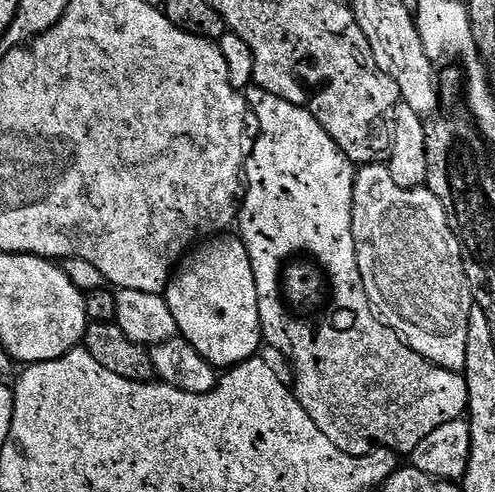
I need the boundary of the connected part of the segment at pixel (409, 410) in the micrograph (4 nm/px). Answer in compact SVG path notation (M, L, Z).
M258 86L246 89L245 95L248 109L253 113L254 119L255 116L259 119L260 136L256 140L254 137L249 148L245 169L245 191L239 210L237 232L249 250L249 262L253 262L253 278L257 282L257 302L264 341L268 345L271 343L277 351L284 352L291 359L291 364L295 367L295 384L293 380L295 397L299 399L309 418L317 422L321 434L325 434L325 438L333 442L333 446L349 453L350 456L366 456L376 448L387 448L396 454L410 454L413 450L417 450L417 445L424 438L429 438L429 434L437 430L437 426L445 426L445 422L460 419L467 412L466 377L458 372L438 368L436 364L430 364L424 356L417 354L408 344L404 344L403 337L387 327L372 308L365 294L361 270L357 266L357 250L353 242L353 186L356 165L351 163L350 158L337 146L337 142L329 138L321 122L317 122L317 118L309 114L306 108L298 108L293 102L277 98L277 94L269 94L269 90Z

